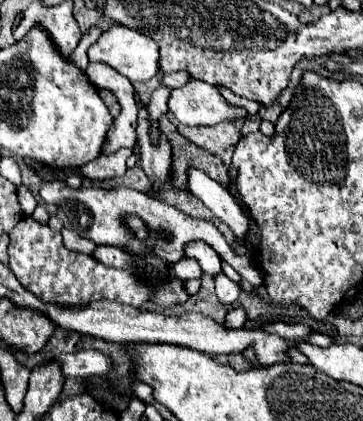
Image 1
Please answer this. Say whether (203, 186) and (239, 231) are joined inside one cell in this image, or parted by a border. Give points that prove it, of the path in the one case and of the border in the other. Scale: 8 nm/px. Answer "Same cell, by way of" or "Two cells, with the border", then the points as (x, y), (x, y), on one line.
Same cell, by way of (232, 211)

